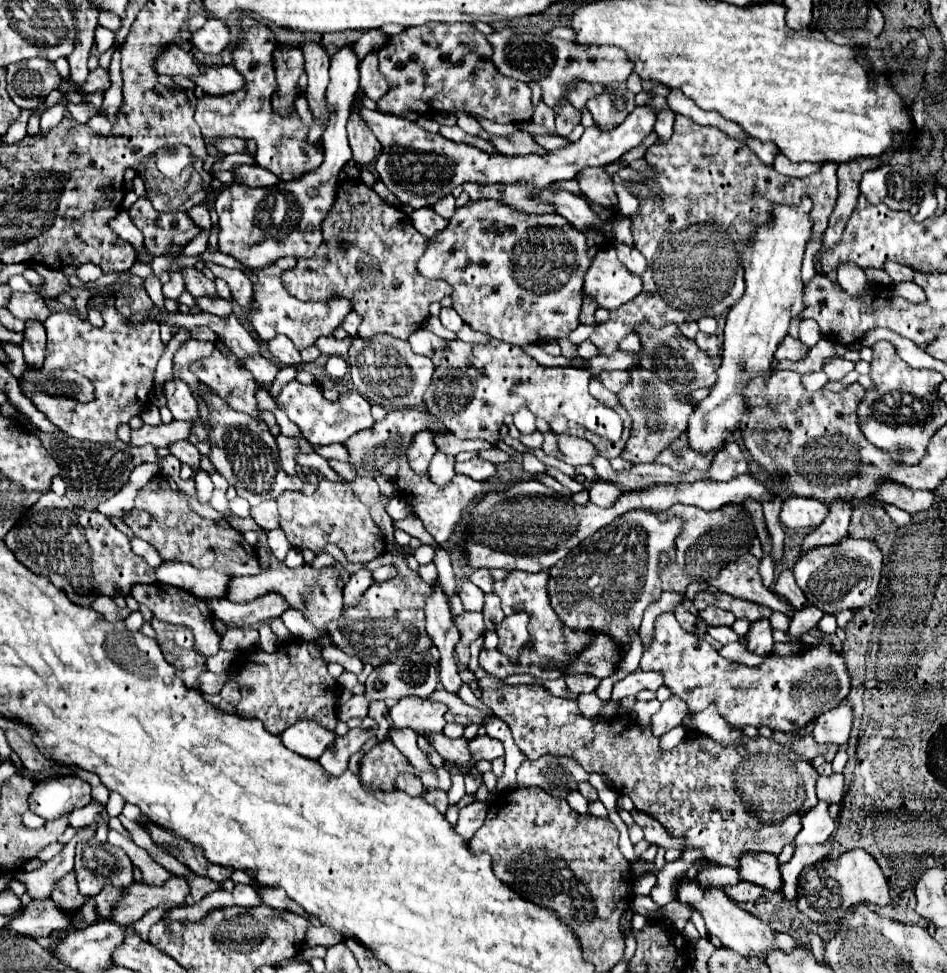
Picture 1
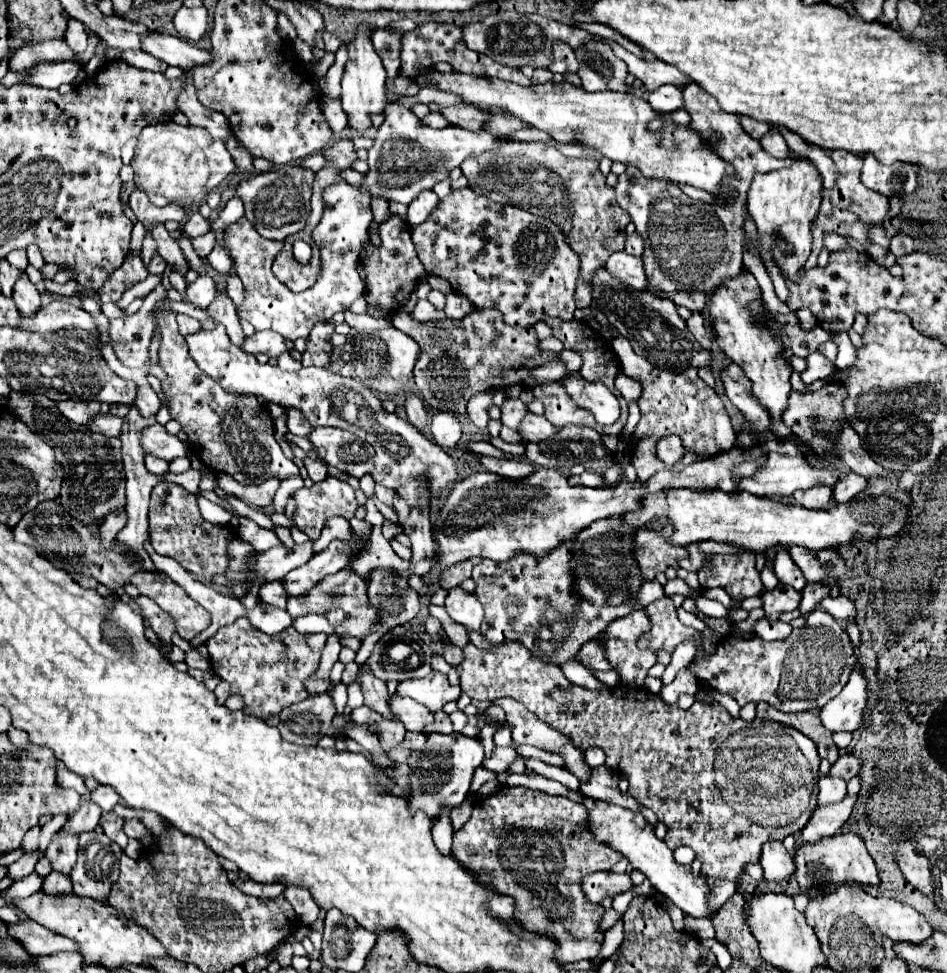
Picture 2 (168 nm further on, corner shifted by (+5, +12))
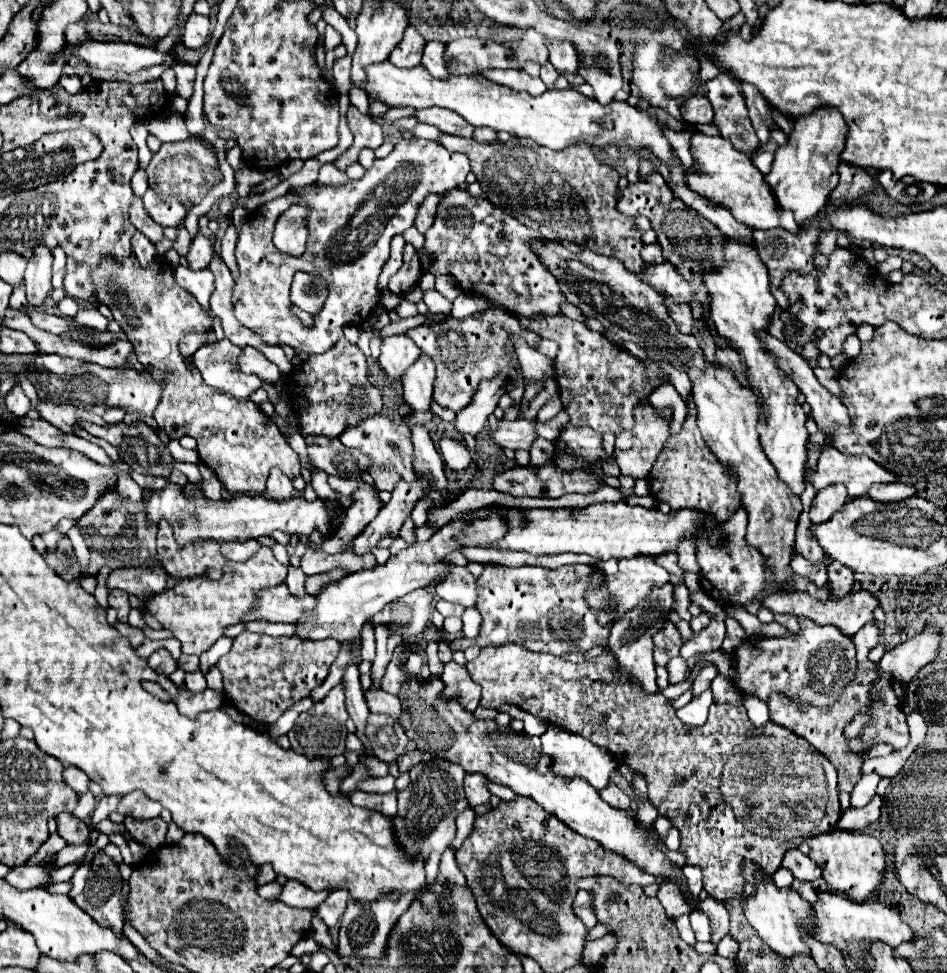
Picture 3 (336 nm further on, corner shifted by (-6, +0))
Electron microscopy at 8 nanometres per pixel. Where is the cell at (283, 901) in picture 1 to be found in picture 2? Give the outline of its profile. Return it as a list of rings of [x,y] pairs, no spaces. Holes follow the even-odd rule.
[[[286,888],[284,896],[294,906],[298,918],[306,926],[310,926],[320,916],[320,908],[314,904],[314,900],[312,900],[312,896],[310,896],[310,892],[306,888]]]

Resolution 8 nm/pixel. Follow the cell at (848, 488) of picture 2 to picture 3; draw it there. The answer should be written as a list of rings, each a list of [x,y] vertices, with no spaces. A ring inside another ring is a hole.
[[[895,482],[895,484],[873,484],[867,494],[879,502],[899,502],[909,496],[915,496],[915,492],[917,492],[915,486]]]

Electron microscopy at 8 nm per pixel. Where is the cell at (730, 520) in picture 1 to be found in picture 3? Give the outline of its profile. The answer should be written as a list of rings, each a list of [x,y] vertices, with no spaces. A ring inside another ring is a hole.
[[[635,556],[635,558],[629,558],[629,560],[627,558],[619,560],[617,574],[603,576],[601,588],[597,588],[593,592],[587,592],[585,596],[587,596],[587,604],[599,612],[597,614],[597,622],[601,626],[609,626],[615,620],[619,620],[627,610],[631,610],[637,604],[641,604],[645,600],[645,596],[653,588],[659,588],[665,582],[669,582],[669,572],[665,568],[657,566],[655,560],[653,560],[653,556]]]

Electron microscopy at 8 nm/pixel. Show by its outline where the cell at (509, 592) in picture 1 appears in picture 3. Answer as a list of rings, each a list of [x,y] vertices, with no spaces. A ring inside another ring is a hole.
[[[569,564],[555,570],[539,568],[539,566],[521,566],[521,568],[507,568],[507,566],[487,566],[483,576],[477,580],[477,610],[483,616],[481,632],[473,640],[453,640],[449,646],[451,650],[465,650],[467,646],[499,646],[499,644],[519,644],[531,652],[547,652],[547,654],[565,654],[565,652],[581,652],[585,654],[593,646],[607,646],[607,632],[609,626],[599,626],[595,620],[595,610],[587,606],[585,594],[589,590],[599,588],[601,584],[601,570],[595,566],[585,564]]]

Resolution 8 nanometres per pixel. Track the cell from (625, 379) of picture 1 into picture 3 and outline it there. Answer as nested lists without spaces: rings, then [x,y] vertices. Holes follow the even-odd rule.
[[[670,383],[663,384],[655,389],[647,399],[654,408],[660,410],[667,406],[673,408],[674,417],[679,417],[679,425],[669,426],[670,434],[677,434],[682,429],[682,425],[686,418],[686,405],[674,386]]]

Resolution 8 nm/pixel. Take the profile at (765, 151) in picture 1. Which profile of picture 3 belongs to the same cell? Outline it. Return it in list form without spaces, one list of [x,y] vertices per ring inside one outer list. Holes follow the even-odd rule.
[[[743,82],[741,84],[741,92],[747,100],[747,108],[749,108],[749,118],[753,122],[753,130],[757,134],[757,138],[761,142],[769,140],[769,130],[773,128],[773,118],[771,118],[771,106],[769,102],[763,98],[763,94],[753,86]]]

